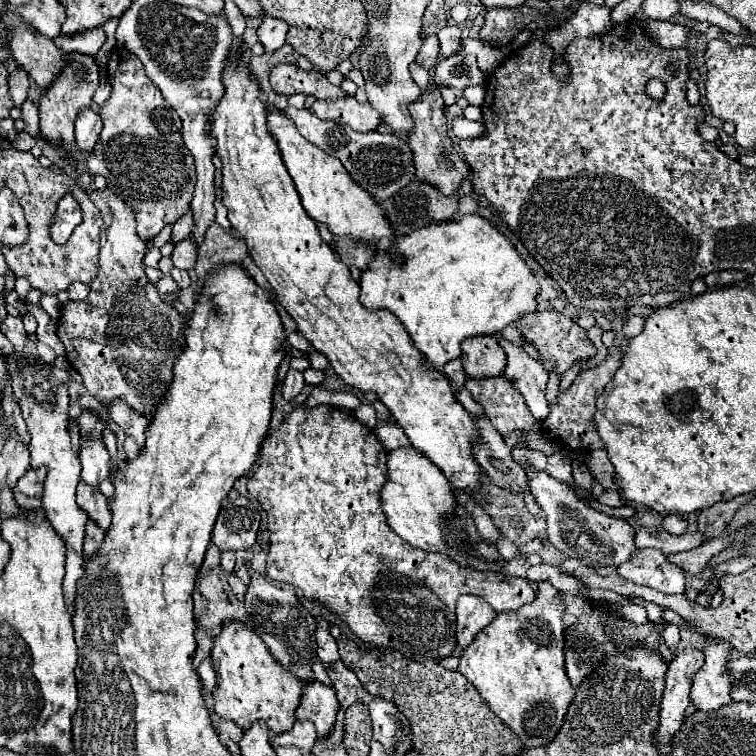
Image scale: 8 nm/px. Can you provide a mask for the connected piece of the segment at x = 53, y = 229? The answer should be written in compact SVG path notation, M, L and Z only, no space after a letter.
M68 193L64 195L58 205L56 205L56 213L52 217L52 225L50 225L50 237L54 239L54 243L64 245L72 231L82 223L82 211L80 205L74 201L74 197Z

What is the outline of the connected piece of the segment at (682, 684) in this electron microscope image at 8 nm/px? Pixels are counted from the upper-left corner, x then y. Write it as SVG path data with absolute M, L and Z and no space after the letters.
M682 649L674 655L668 671L666 671L666 687L662 695L662 711L660 711L660 727L656 731L658 747L662 755L670 751L670 737L678 733L684 711L688 707L688 695L692 687L694 673L702 667L704 655L698 649Z

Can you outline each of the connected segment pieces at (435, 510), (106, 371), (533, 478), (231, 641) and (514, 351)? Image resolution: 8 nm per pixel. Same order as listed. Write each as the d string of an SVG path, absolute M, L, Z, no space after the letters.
M398 447L388 453L388 483L382 485L380 499L386 523L410 545L424 551L450 553L454 545L448 545L444 515L454 511L454 495L450 493L448 479L442 471L426 459L426 455L414 451L412 447Z
M108 187L102 191L90 191L90 199L100 209L104 221L100 231L100 269L90 283L88 297L84 301L68 301L62 307L56 335L66 347L66 359L82 375L84 387L100 403L124 399L134 411L150 417L172 381L174 359L182 353L182 319L174 307L160 299L154 283L144 275L142 261L146 255L146 243L136 235L134 211L130 211L130 207Z
M526 467L528 473L528 485L530 493L534 495L536 503L546 515L548 525L548 541L562 551L570 559L578 559L588 567L600 569L608 565L622 565L630 559L636 545L632 539L632 525L624 519L610 517L602 511L592 509L590 505L582 503L578 495L564 483L558 483L544 471L534 471L532 467Z
M242 621L224 623L222 631L214 637L210 657L216 673L214 709L220 717L234 721L242 729L248 729L254 721L262 719L274 733L290 731L296 721L294 711L300 703L304 685L274 659L264 641L252 629Z
M498 339L498 343L502 345L502 349L508 355L508 365L506 365L504 375L508 379L514 379L514 387L524 395L532 415L536 419L546 419L546 415L550 413L550 405L544 399L548 373L544 371L542 365L538 365L534 359L530 359L522 347L518 347L506 339Z

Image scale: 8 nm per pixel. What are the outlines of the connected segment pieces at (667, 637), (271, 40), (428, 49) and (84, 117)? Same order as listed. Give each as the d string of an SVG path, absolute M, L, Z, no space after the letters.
M668 623L662 635L664 635L664 641L670 647L670 651L674 651L678 647L678 641L680 641L680 627L676 623Z
M264 17L262 25L258 29L258 37L260 43L264 45L266 53L274 53L284 45L288 33L288 23L282 19L274 19L274 17Z
M430 35L430 37L424 37L424 43L422 43L422 49L416 57L416 63L426 67L426 69L432 69L436 63L438 63L438 55L440 55L440 49L438 49L438 37L436 35Z
M84 107L76 117L76 145L82 151L92 151L102 131L102 119L90 107Z

